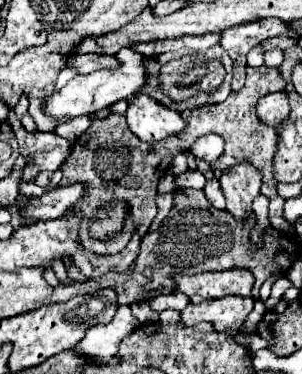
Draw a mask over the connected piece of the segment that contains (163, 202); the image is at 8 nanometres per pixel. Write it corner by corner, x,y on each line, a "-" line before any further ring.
164,193
164,195
156,195
156,205
158,205
158,215
156,215
156,219
152,221
152,225
150,225
150,231
154,231
154,229
158,229
158,223
168,215
168,211
172,209
172,197
174,197
174,193

